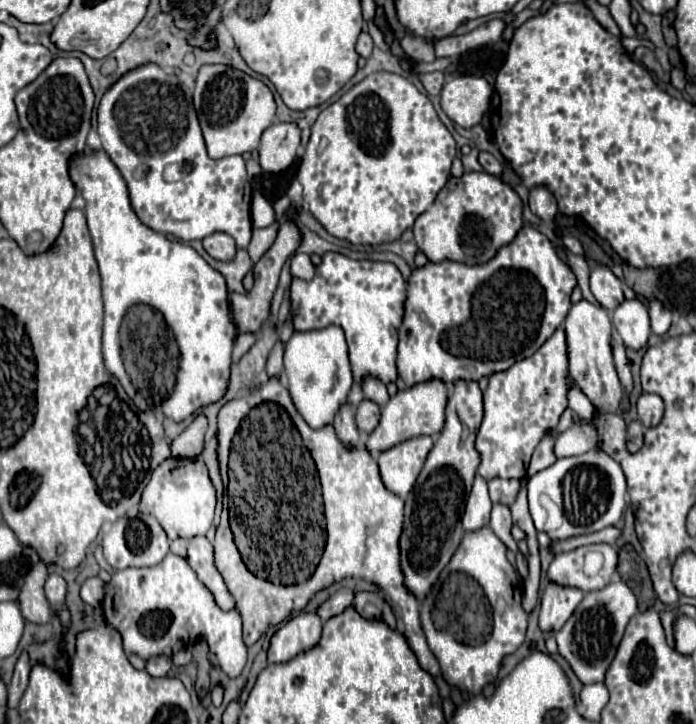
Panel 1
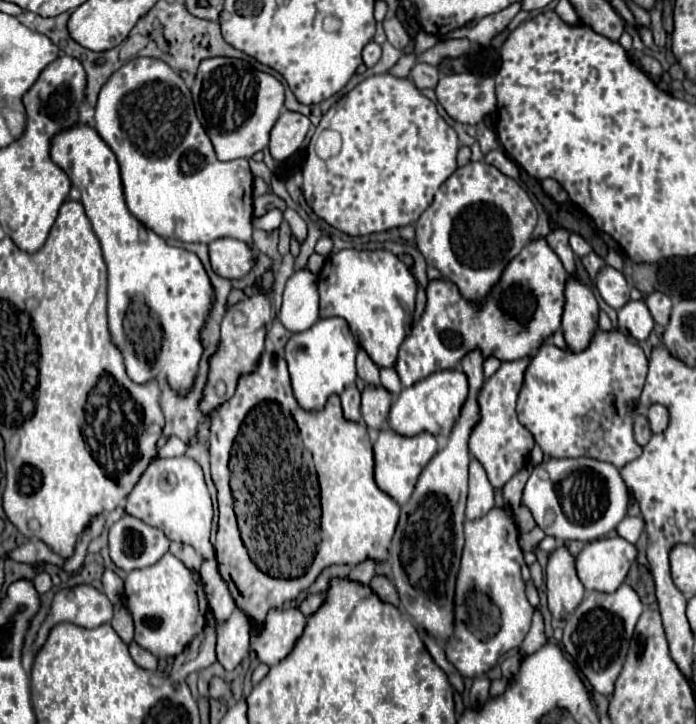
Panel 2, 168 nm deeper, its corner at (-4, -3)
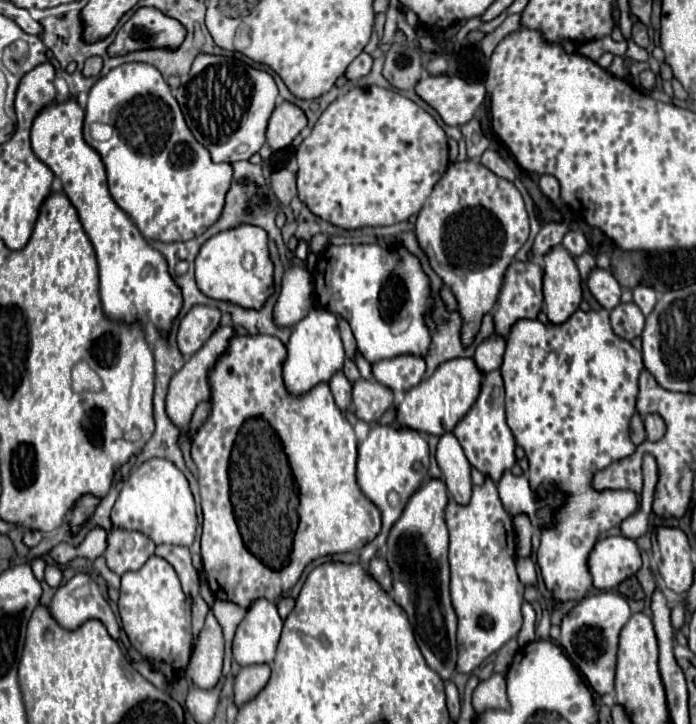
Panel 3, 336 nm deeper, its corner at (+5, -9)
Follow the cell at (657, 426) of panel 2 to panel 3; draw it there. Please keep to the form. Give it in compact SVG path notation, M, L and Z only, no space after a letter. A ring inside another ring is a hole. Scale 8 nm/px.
M647 414L645 416L645 430L647 430L647 440L657 442L665 434L665 422L659 414Z

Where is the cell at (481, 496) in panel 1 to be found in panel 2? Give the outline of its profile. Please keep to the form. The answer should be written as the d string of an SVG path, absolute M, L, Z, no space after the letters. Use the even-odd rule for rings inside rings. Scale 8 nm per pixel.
M478 460L470 462L470 492L466 504L466 520L486 516L494 508L494 488Z

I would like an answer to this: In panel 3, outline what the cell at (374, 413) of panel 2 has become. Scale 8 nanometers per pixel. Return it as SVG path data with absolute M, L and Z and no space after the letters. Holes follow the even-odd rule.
M359 378L353 382L353 404L357 418L377 422L393 406L393 392L379 382Z

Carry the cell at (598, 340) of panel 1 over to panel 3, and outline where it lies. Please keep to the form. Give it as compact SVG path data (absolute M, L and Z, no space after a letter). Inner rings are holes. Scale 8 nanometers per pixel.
M561 244L543 256L543 302L553 324L565 322L581 304L579 270Z

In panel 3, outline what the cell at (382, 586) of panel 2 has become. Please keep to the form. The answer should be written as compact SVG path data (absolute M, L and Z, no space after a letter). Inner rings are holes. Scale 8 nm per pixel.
M375 556L375 558L371 558L367 566L369 566L369 568L367 568L369 574L373 574L387 592L391 592L391 582L393 582L393 578L389 576L389 566L385 564L385 556Z

